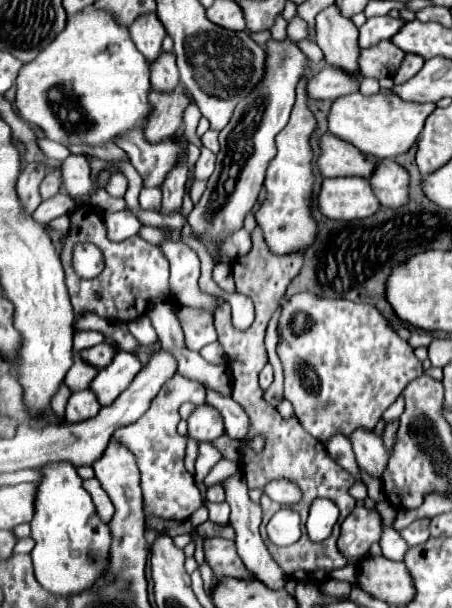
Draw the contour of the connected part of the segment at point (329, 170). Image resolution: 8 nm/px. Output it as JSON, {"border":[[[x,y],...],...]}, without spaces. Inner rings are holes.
{"border":[[[323,134],[321,138],[323,154],[319,158],[319,168],[325,178],[339,178],[339,176],[359,176],[371,178],[377,170],[379,158],[361,152],[353,144],[339,140],[333,134]]]}

